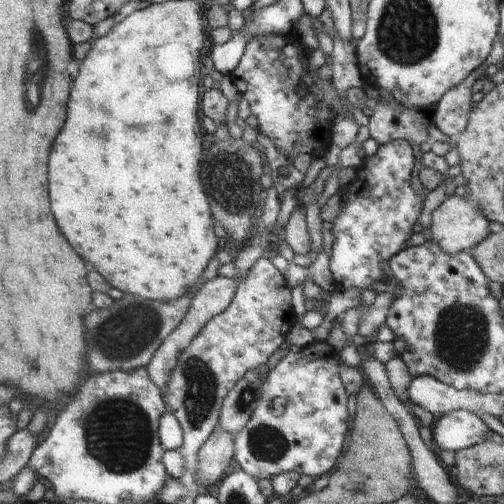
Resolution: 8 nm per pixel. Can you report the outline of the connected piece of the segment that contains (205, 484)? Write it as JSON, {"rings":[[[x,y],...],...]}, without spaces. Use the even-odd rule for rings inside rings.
{"rings":[[[219,427],[200,451],[198,475],[202,488],[212,488],[215,482],[225,480],[234,454],[235,436]]]}

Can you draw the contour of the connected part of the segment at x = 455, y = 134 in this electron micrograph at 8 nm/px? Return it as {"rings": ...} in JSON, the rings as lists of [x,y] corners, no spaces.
{"rings":[[[478,70],[472,72],[459,84],[444,94],[438,104],[435,104],[434,122],[440,132],[457,139],[467,127],[469,114],[472,110],[471,86],[478,79]]]}

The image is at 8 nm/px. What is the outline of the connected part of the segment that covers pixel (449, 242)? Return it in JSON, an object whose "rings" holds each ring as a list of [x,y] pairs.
{"rings":[[[455,194],[433,211],[428,236],[453,255],[474,248],[487,238],[486,219],[466,198]]]}

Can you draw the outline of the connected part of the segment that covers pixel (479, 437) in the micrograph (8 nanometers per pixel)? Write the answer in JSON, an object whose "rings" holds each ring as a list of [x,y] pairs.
{"rings":[[[464,409],[435,418],[432,430],[437,446],[452,452],[481,443],[492,431],[479,415]]]}

